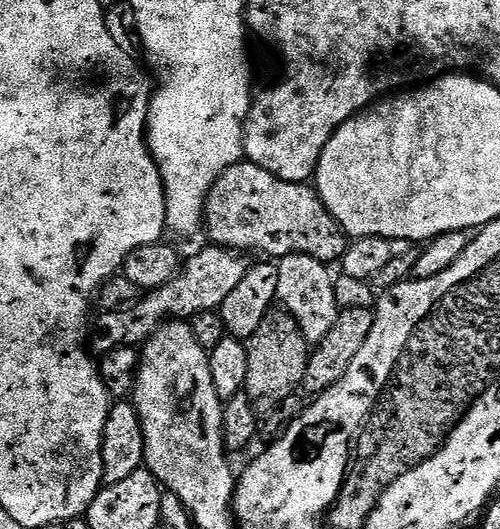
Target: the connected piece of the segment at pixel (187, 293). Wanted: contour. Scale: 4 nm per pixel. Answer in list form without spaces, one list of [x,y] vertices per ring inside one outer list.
[[[206,245],[202,251],[183,262],[180,273],[170,282],[149,290],[131,306],[101,312],[97,321],[95,318],[95,330],[97,327],[106,339],[107,348],[115,348],[117,345],[141,346],[167,319],[189,320],[202,310],[217,310],[234,288],[238,287],[248,266],[247,260],[239,252]]]

